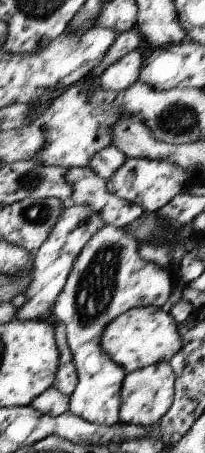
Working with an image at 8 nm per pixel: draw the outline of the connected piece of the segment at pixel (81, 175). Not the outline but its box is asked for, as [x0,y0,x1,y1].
[65,166,146,229]

